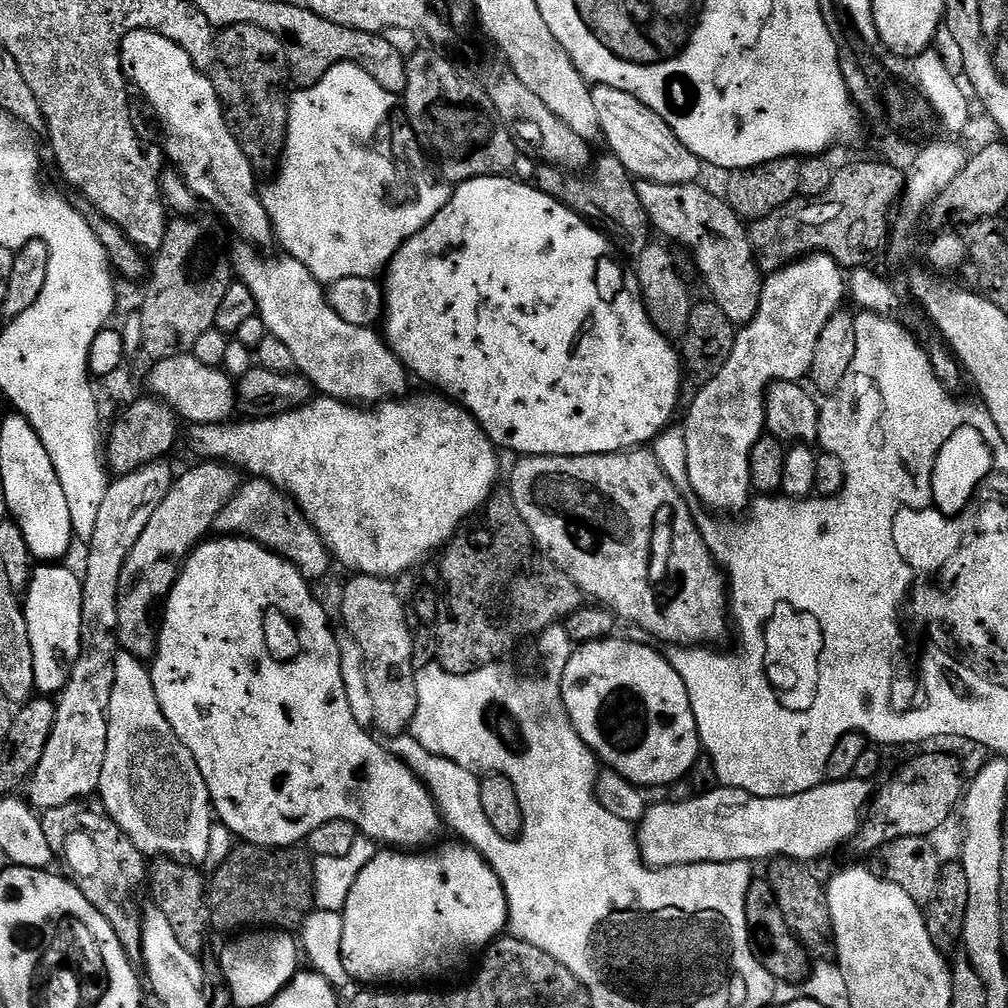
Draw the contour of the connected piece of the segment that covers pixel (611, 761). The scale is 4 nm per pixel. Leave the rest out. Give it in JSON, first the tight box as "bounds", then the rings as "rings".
{"bounds":[561,638,702,790],"rings":[[[600,638],[595,642],[583,643],[575,649],[570,662],[567,663],[565,674],[562,676],[561,692],[566,712],[570,716],[570,722],[577,734],[581,736],[584,745],[595,754],[597,761],[605,769],[616,772],[617,775],[628,780],[637,788],[649,790],[648,788],[664,788],[667,784],[676,784],[683,776],[685,779],[691,773],[692,767],[696,765],[696,761],[701,759],[702,756],[698,726],[694,718],[694,710],[690,706],[690,694],[686,694],[686,682],[682,682],[682,678],[678,678],[678,670],[674,670],[674,666],[669,662],[667,655],[661,654],[659,656],[654,649],[647,648],[644,644],[627,644],[624,640],[612,639]]]}

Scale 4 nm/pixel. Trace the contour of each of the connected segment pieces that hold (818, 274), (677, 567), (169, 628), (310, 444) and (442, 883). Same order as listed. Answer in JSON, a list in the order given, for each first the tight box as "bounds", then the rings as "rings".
[{"bounds":[682,258,846,514],"rings":[[[812,258],[773,275],[771,280],[772,285],[769,288],[767,285],[763,293],[760,313],[739,333],[738,340],[742,351],[739,353],[738,367],[735,369],[736,381],[713,404],[706,405],[700,413],[690,413],[688,429],[684,428],[682,432],[685,438],[691,495],[700,499],[705,504],[705,509],[716,514],[740,512],[744,507],[745,511],[749,507],[754,496],[752,457],[756,455],[757,448],[766,436],[768,387],[771,384],[796,384],[803,376],[805,379],[811,373],[816,351],[825,339],[824,331],[827,330],[832,315],[839,310],[840,303],[846,300],[846,276],[835,260]]]},{"bounds":[510,454,730,646],"rings":[[[617,454],[614,456],[586,456],[569,458],[566,456],[525,456],[517,459],[516,469],[512,472],[512,489],[510,495],[522,522],[530,530],[536,540],[536,546],[547,556],[548,560],[558,570],[562,570],[580,587],[589,601],[597,600],[605,604],[607,611],[613,617],[625,620],[644,632],[649,632],[656,640],[661,640],[667,646],[708,646],[711,640],[716,640],[727,628],[730,628],[730,600],[726,595],[726,580],[718,567],[712,552],[707,548],[700,529],[696,527],[694,512],[686,505],[680,504],[682,496],[673,488],[671,481],[660,469],[659,462],[652,454]]]},{"bounds":[150,536,442,850],"rings":[[[233,536],[221,537],[222,540],[212,539],[205,539],[188,553],[188,559],[181,563],[180,571],[168,589],[162,604],[164,621],[161,619],[158,624],[156,655],[151,657],[150,671],[154,694],[166,722],[170,722],[176,737],[184,743],[186,750],[190,750],[210,790],[215,819],[219,823],[221,820],[234,835],[240,836],[236,838],[243,843],[256,844],[260,848],[303,845],[308,836],[314,834],[314,830],[341,820],[354,825],[361,837],[369,836],[380,844],[393,844],[396,850],[420,850],[442,828],[441,814],[423,782],[405,766],[403,760],[392,755],[369,729],[354,722],[354,716],[350,714],[350,702],[346,702],[346,686],[342,682],[340,640],[328,625],[327,610],[316,601],[312,593],[313,585],[305,580],[291,562],[277,556],[269,548],[255,544],[253,540]]]},{"bounds":[191,398,500,578],"rings":[[[316,398],[307,406],[296,409],[295,412],[286,412],[269,419],[272,421],[265,426],[262,432],[239,432],[238,429],[232,428],[233,426],[201,424],[191,429],[192,444],[196,447],[196,452],[200,455],[199,459],[201,461],[231,462],[241,469],[243,469],[242,467],[249,468],[253,477],[263,478],[268,483],[277,486],[282,485],[283,491],[295,500],[296,505],[304,513],[304,517],[315,526],[321,538],[324,539],[335,563],[337,565],[341,564],[344,568],[349,568],[349,573],[379,578],[396,578],[392,576],[400,576],[403,572],[410,571],[415,564],[422,563],[427,558],[428,551],[431,548],[442,547],[459,530],[460,523],[467,516],[473,515],[472,517],[475,517],[497,491],[496,479],[500,476],[500,460],[496,457],[498,455],[496,445],[489,440],[479,424],[463,408],[449,402],[447,399],[436,399],[440,400],[416,400],[413,404],[406,405],[405,408],[392,406],[389,407],[392,408],[389,412],[380,412],[375,416],[372,413],[375,411],[372,410],[353,410],[349,405],[342,404],[338,400]]]},{"bounds":[342,846,509,986],"rings":[[[471,846],[448,848],[441,860],[423,860],[420,854],[392,854],[396,856],[376,856],[369,859],[364,869],[358,874],[354,887],[350,889],[350,898],[346,898],[343,910],[344,925],[342,926],[342,966],[346,966],[346,974],[360,986],[416,986],[419,980],[428,980],[436,976],[448,964],[451,956],[459,952],[472,952],[475,948],[487,949],[505,935],[509,927],[508,899],[506,890],[498,878],[498,874],[484,861],[484,857]]]}]

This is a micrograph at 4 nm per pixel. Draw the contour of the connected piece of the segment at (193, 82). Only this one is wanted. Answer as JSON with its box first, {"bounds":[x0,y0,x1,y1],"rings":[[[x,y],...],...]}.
{"bounds":[120,31,273,250],"rings":[[[154,31],[130,32],[123,37],[120,45],[120,66],[131,87],[133,89],[136,87],[148,99],[149,106],[156,111],[157,118],[164,123],[169,136],[168,156],[174,163],[180,164],[179,175],[197,201],[204,203],[205,200],[244,239],[241,241],[245,245],[264,250],[268,243],[273,243],[272,219],[270,214],[266,214],[266,206],[258,188],[256,192],[258,173],[246,158],[246,154],[242,154],[242,146],[238,146],[226,122],[224,107],[216,97],[211,79],[203,71],[195,68],[178,45]]]}

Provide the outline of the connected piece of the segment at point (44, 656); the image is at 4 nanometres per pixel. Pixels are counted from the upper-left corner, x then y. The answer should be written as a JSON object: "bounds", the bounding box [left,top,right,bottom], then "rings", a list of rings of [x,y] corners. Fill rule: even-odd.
{"bounds":[23,566,84,698],"rings":[[[36,566],[32,569],[32,579],[28,581],[26,595],[28,601],[23,601],[24,617],[28,623],[30,646],[34,654],[34,682],[36,692],[52,698],[63,692],[68,685],[74,662],[82,646],[82,590],[84,589],[81,577],[76,576],[64,566]]]}

